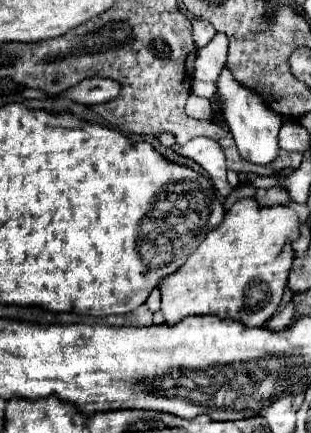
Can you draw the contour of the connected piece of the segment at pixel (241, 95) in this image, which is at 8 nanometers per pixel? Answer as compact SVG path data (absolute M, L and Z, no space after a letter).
M223 67L221 75L217 79L217 89L219 89L217 95L219 95L223 121L227 123L241 157L251 161L251 163L259 163L259 165L271 163L279 153L279 145L275 139L277 139L277 133L281 129L281 117L267 107L267 103L261 99L259 93L237 83L233 73L229 71L229 67Z

